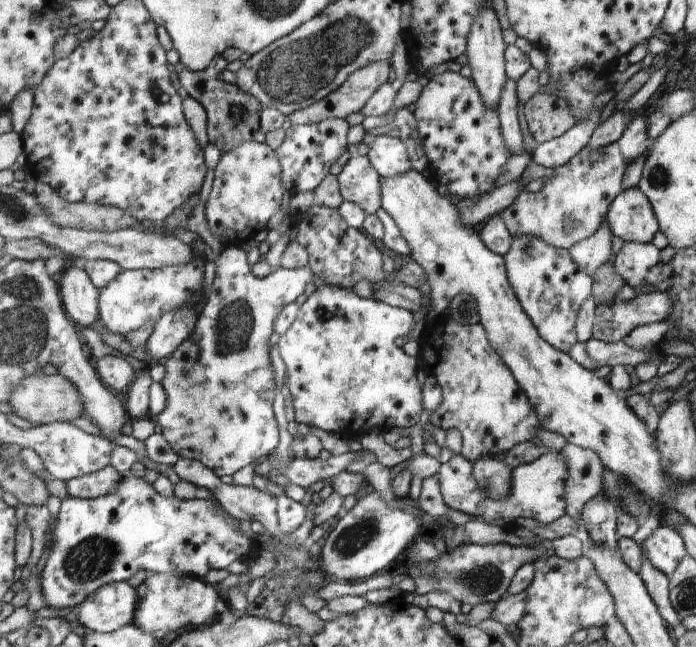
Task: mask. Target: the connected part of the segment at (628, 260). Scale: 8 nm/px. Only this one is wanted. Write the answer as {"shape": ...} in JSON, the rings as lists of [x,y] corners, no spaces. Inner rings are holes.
{"shape":[[[628,241],[615,254],[613,265],[616,272],[632,288],[661,282],[660,270],[665,263],[660,259],[660,249],[652,243]]]}

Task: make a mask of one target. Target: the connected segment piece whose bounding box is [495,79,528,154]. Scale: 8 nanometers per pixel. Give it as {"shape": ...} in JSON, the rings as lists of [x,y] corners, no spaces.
{"shape":[[[506,79],[500,93],[498,106],[495,109],[502,123],[504,142],[516,154],[528,152],[524,149],[524,138],[522,138],[522,132],[520,131],[518,103],[519,98],[517,97],[516,83],[510,79]]]}

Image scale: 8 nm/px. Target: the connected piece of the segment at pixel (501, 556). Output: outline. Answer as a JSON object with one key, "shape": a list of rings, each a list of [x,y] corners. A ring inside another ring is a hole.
{"shape":[[[420,538],[420,542],[416,542],[412,550],[408,550],[408,558],[405,561],[413,564],[433,562],[435,571],[430,574],[419,571],[416,567],[405,567],[405,574],[414,580],[415,594],[426,594],[435,590],[446,592],[454,600],[474,606],[481,602],[497,603],[506,594],[518,569],[526,563],[532,564],[538,557],[537,551],[529,546],[519,547],[508,543],[493,545],[463,543],[448,549],[443,546],[443,540],[439,544],[432,544]]]}

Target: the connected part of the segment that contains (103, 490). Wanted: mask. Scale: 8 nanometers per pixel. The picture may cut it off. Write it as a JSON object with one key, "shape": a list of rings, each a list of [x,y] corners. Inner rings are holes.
{"shape":[[[105,466],[94,474],[86,475],[68,482],[72,497],[95,499],[116,492],[123,474],[112,467]]]}

